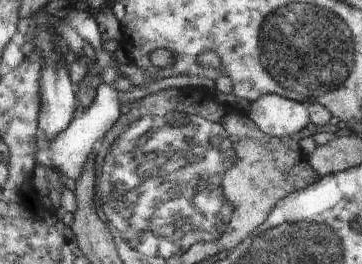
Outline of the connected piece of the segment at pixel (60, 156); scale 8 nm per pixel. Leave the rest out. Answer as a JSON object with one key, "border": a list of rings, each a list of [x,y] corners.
{"border":[[[104,83],[97,89],[97,94],[91,106],[83,113],[77,112],[67,130],[56,136],[52,141],[37,140],[35,153],[36,168],[52,168],[66,178],[77,180],[84,171],[94,146],[103,139],[110,128],[121,118],[118,94],[113,86]]]}

